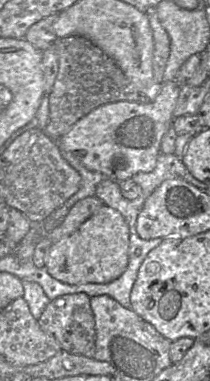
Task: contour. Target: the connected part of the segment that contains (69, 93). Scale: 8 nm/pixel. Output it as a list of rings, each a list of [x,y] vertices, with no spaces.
[[[81,36],[58,38],[54,44],[59,69],[49,95],[49,122],[45,135],[57,141],[95,108],[114,102],[138,102],[140,93],[116,63],[90,40]]]

